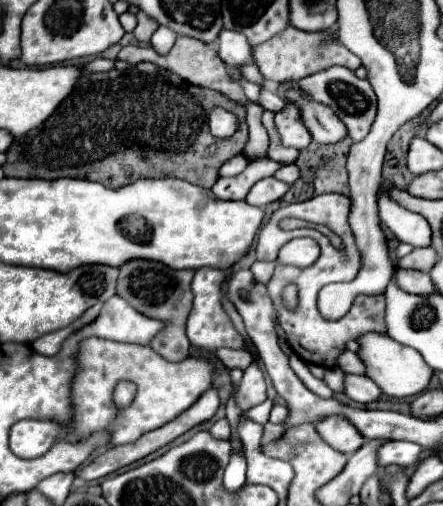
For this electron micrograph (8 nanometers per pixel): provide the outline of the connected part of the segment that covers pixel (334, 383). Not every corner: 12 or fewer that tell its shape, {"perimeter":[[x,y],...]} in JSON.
{"perimeter":[[328,368],[324,382],[334,394],[342,392],[344,372],[340,368]]}

